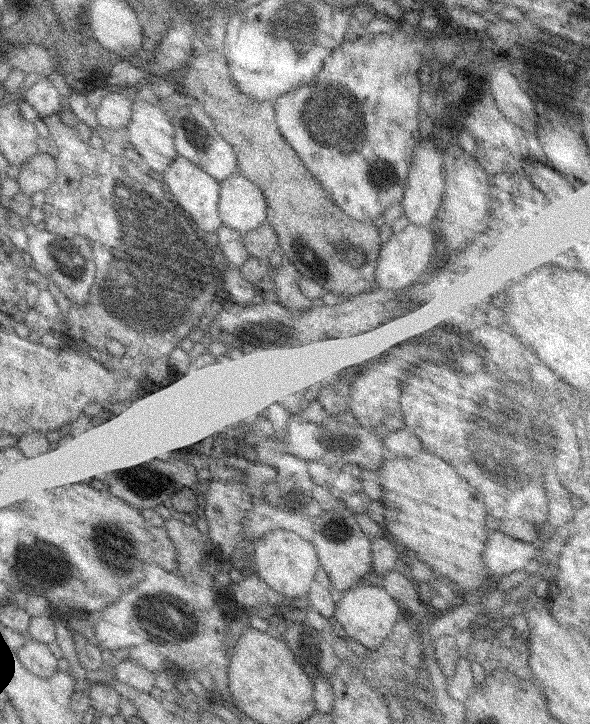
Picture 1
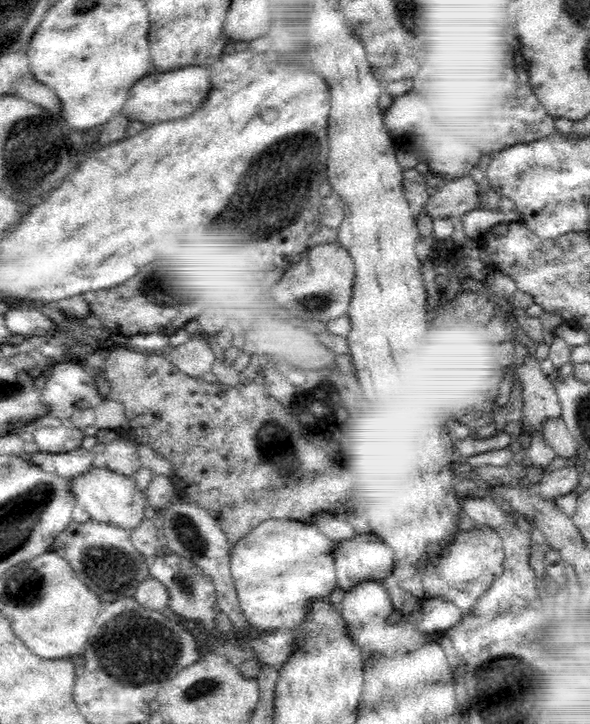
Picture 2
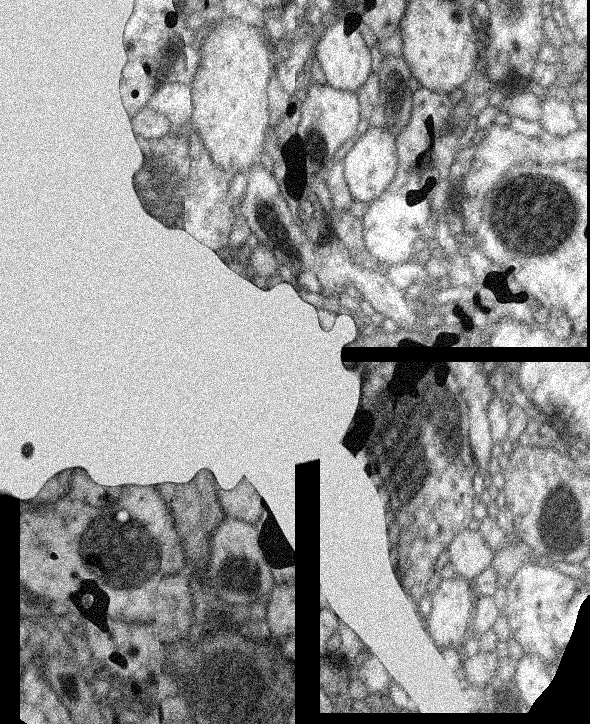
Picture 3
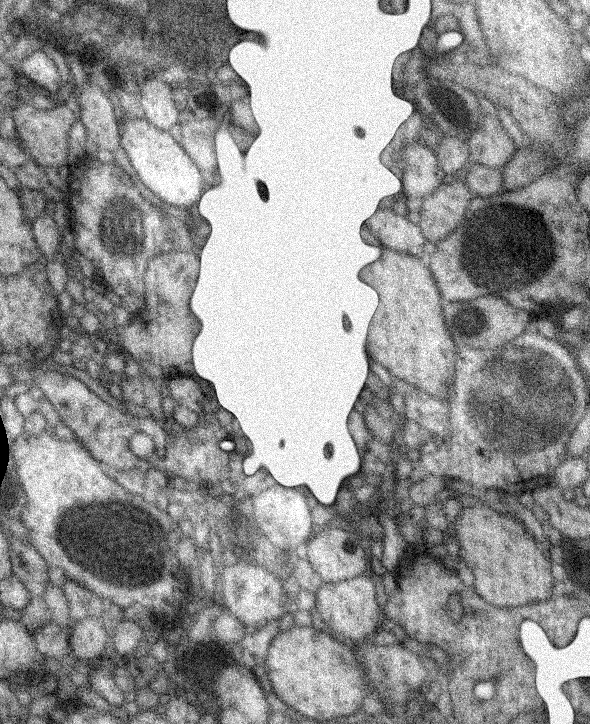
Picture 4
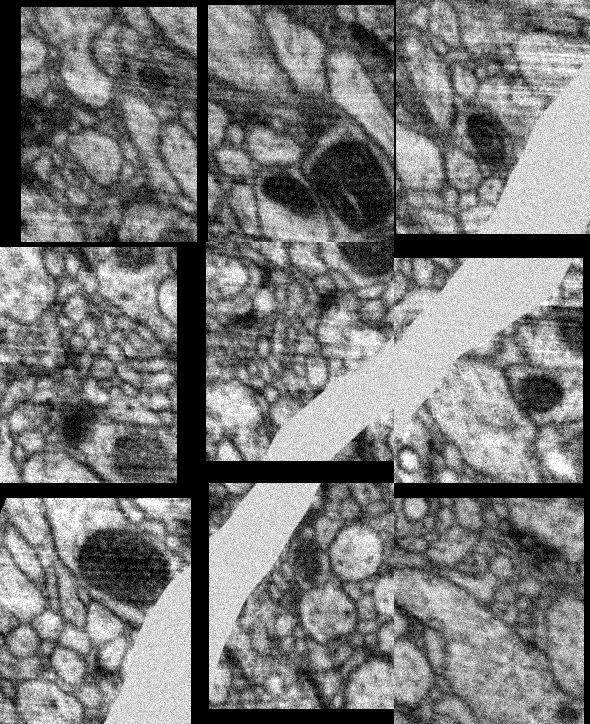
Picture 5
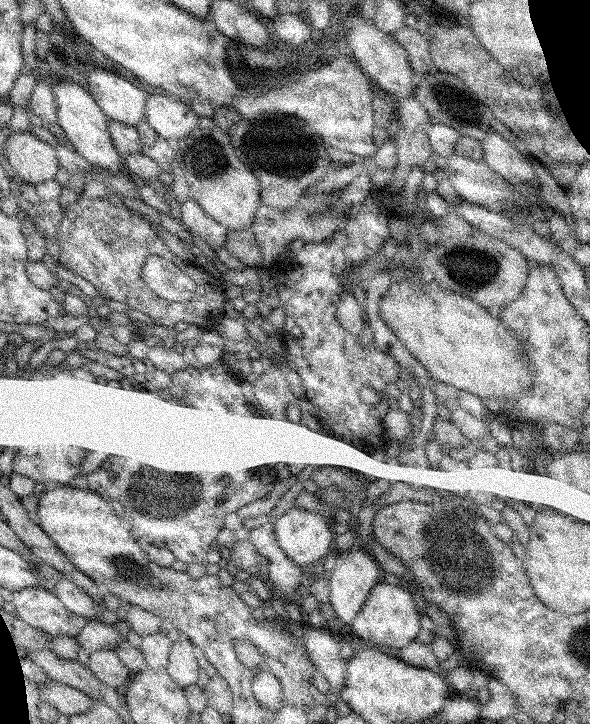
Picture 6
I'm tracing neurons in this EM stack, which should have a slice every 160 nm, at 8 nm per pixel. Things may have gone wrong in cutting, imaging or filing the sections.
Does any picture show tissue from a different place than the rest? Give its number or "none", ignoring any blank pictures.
2

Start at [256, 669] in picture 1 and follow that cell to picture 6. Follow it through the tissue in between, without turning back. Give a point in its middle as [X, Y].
[386, 693]

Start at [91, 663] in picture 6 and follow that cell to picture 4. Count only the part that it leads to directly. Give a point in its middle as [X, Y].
[51, 641]

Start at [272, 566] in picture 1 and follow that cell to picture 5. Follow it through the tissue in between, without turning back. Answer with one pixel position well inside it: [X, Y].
[355, 554]

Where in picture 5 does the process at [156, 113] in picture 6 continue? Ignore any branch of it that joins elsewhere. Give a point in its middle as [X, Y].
[268, 148]

